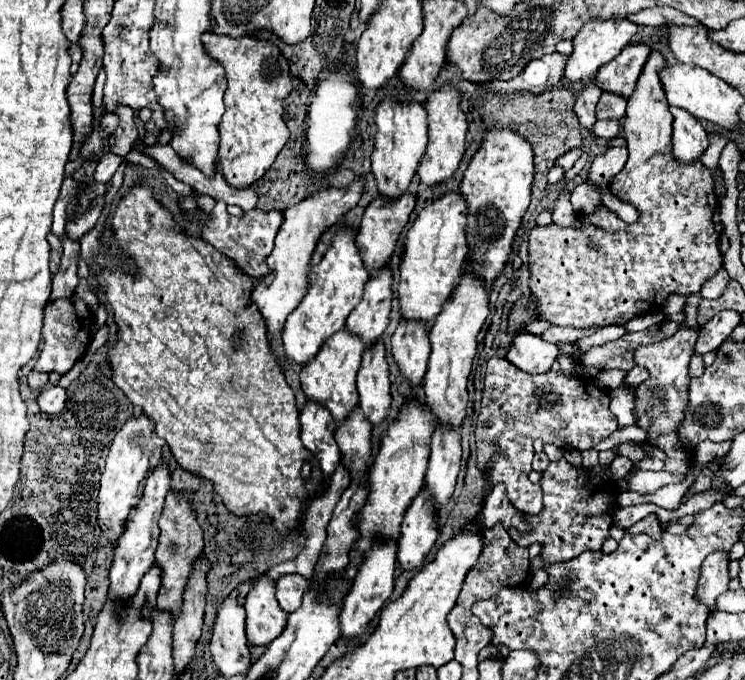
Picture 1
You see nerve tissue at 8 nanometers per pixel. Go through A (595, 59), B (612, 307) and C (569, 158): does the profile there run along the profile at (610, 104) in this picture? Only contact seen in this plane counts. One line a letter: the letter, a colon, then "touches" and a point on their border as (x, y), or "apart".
A: apart
B: touches (625, 108)
C: apart

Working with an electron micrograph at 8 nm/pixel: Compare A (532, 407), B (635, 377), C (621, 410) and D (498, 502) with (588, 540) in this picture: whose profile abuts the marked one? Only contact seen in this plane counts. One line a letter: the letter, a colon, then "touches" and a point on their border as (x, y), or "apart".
A: touches (541, 499)
B: apart
C: apart
D: touches (521, 529)

